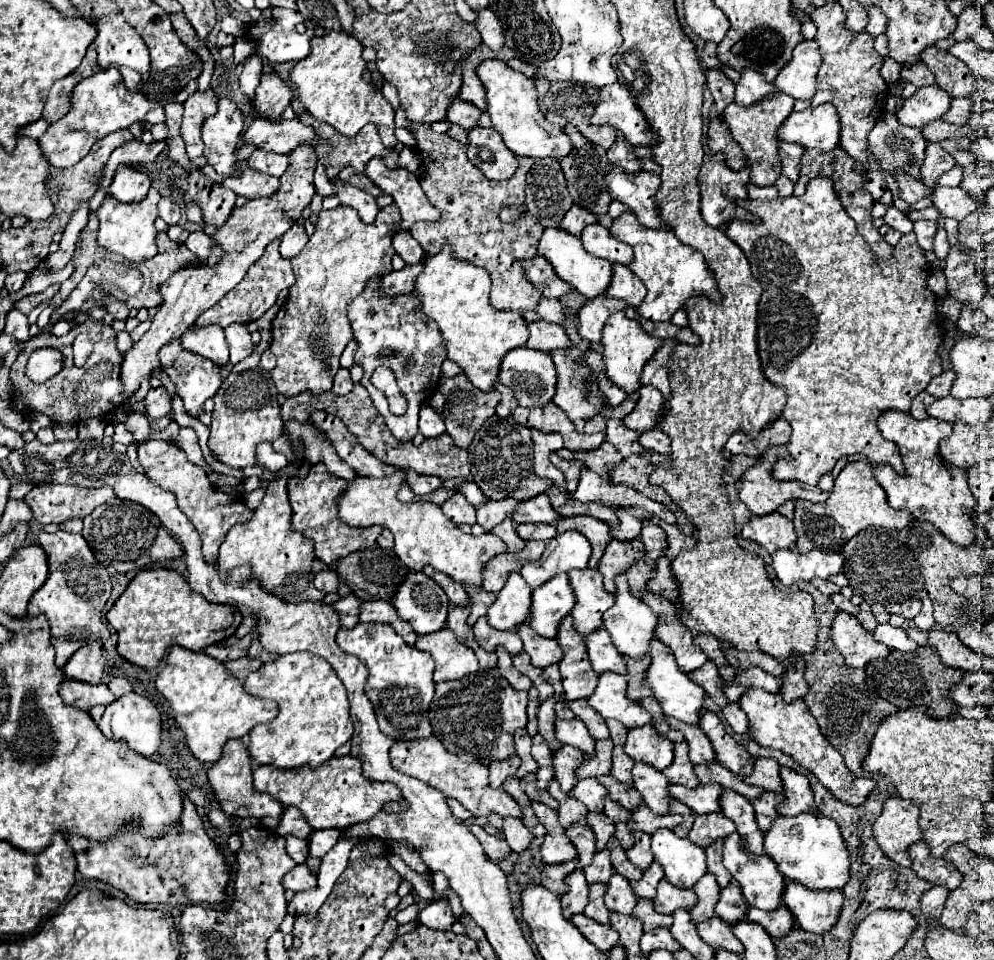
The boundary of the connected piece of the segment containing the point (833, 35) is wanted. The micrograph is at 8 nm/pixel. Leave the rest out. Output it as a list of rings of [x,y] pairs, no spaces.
[[[825,3],[811,13],[811,21],[817,25],[815,41],[823,57],[823,65],[817,77],[817,93],[811,105],[833,103],[841,117],[841,147],[859,163],[869,163],[869,131],[875,127],[883,113],[889,85],[881,77],[883,57],[873,49],[873,37],[869,33],[855,33],[845,27],[845,13],[839,3]]]

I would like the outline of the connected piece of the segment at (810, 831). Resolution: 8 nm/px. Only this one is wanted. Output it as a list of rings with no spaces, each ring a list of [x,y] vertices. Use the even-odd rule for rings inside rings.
[[[799,815],[777,817],[771,831],[765,833],[765,853],[773,857],[785,879],[795,881],[813,891],[841,891],[849,881],[849,851],[843,835],[829,817]]]

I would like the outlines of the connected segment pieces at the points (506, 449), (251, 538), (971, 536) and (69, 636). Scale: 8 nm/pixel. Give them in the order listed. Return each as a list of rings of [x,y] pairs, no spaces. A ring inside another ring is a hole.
[[[489,417],[481,431],[477,431],[469,451],[469,463],[473,467],[471,475],[479,489],[489,501],[501,501],[513,497],[515,501],[529,501],[541,493],[547,493],[553,485],[551,479],[541,479],[533,471],[533,439],[531,431],[517,427],[513,417]]]
[[[279,477],[271,481],[265,489],[261,503],[257,505],[253,517],[247,523],[235,525],[221,549],[217,569],[225,579],[231,569],[249,563],[253,567],[259,583],[275,595],[281,595],[285,601],[323,601],[325,593],[317,591],[311,581],[311,565],[313,565],[313,541],[303,537],[301,533],[291,529],[291,505],[287,501],[287,477]]]
[[[887,411],[879,419],[879,429],[885,439],[893,441],[901,449],[901,457],[907,469],[907,475],[897,475],[889,465],[875,465],[877,481],[885,487],[891,507],[907,509],[915,519],[933,523],[959,547],[971,547],[977,541],[973,519],[977,514],[969,481],[965,473],[953,473],[953,467],[947,465],[939,455],[939,441],[947,439],[953,433],[953,427],[933,417],[915,421],[911,415],[901,411]]]
[[[61,529],[53,535],[41,531],[39,545],[45,549],[49,557],[49,579],[31,597],[27,613],[31,617],[39,613],[47,617],[51,625],[51,645],[57,651],[55,665],[63,667],[79,647],[91,641],[109,639],[111,633],[103,617],[103,609],[111,595],[111,577],[107,573],[107,567],[101,567],[101,563],[97,563],[83,535],[67,533]]]

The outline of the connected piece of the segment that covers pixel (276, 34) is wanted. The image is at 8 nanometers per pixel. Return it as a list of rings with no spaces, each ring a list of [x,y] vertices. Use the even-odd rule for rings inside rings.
[[[277,9],[273,11],[273,21],[257,21],[247,29],[247,35],[259,43],[259,55],[271,63],[301,61],[309,55],[309,41],[315,37],[315,25],[307,23],[299,11]],[[305,23],[307,31],[297,33],[295,25]]]

